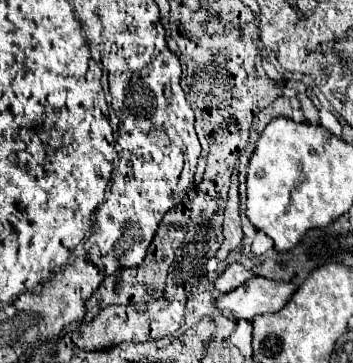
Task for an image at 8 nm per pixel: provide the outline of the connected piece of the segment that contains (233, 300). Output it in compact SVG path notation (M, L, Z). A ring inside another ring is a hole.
M254 276L232 292L216 298L216 308L236 320L252 320L258 314L278 312L294 294L292 282L272 282L268 278Z

